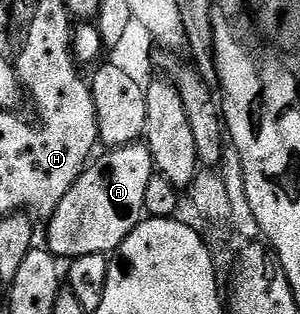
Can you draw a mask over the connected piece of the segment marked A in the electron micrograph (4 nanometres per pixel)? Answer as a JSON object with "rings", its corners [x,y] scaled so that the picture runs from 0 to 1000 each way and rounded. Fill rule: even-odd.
{"rings":[[[487,452],[433,455],[413,468],[360,478],[357,494],[333,490],[317,516],[280,541],[270,567],[250,580],[243,602],[217,615],[203,653],[167,691],[157,723],[153,796],[210,831],[233,831],[257,818],[283,818],[283,806],[377,806],[443,742],[443,729],[483,694],[483,602],[497,589],[507,557],[520,554],[517,516],[497,487]]]}

